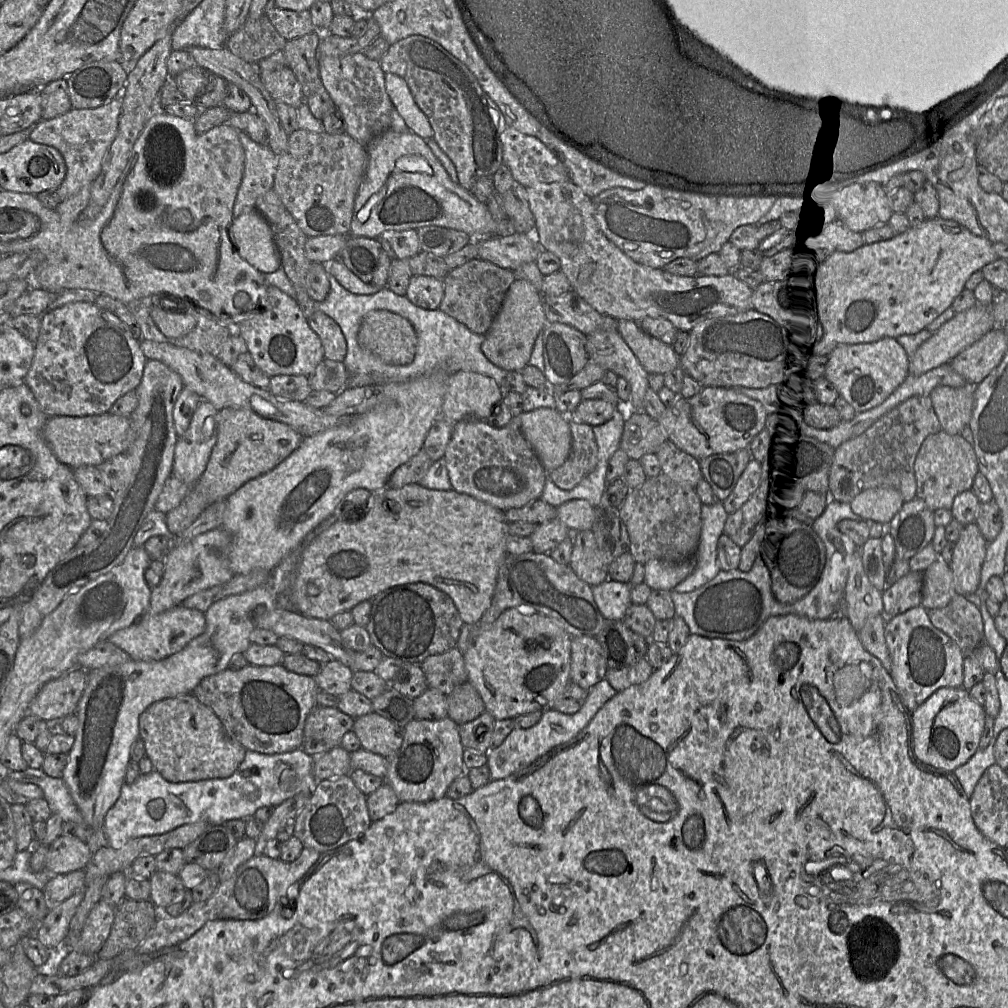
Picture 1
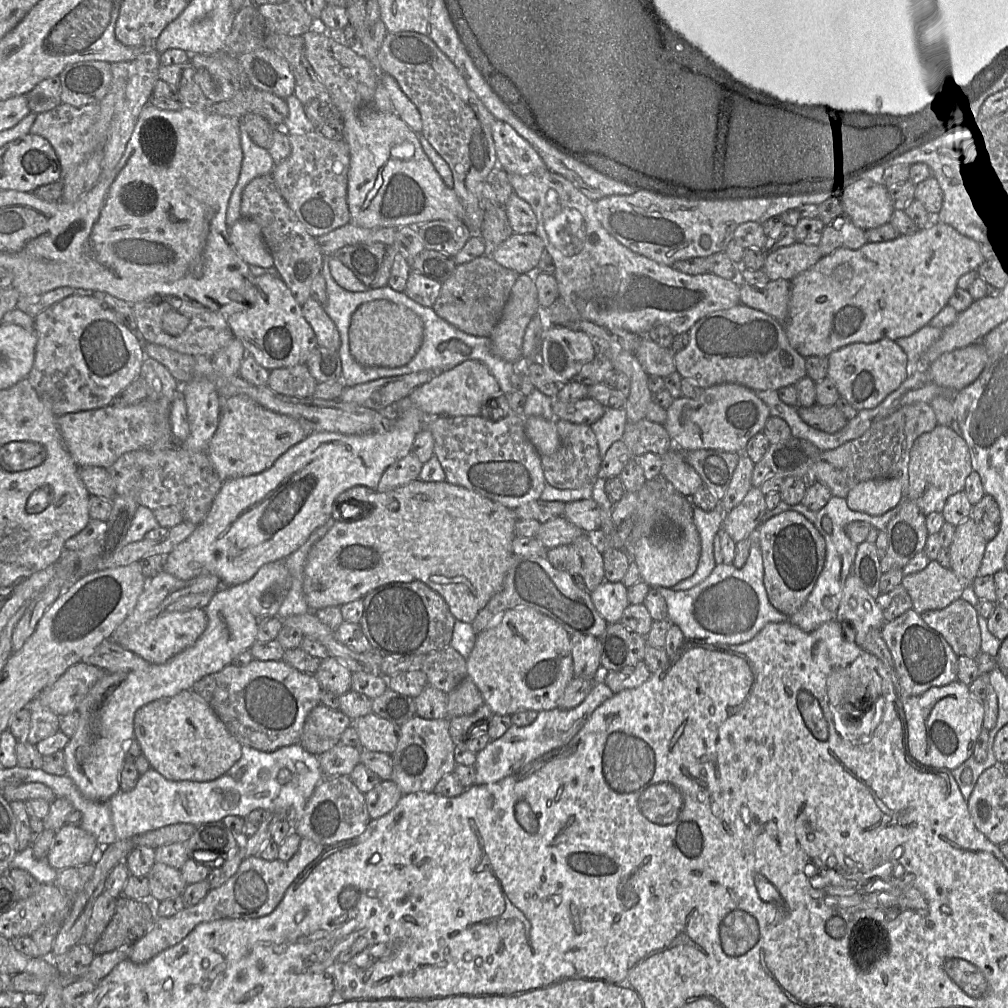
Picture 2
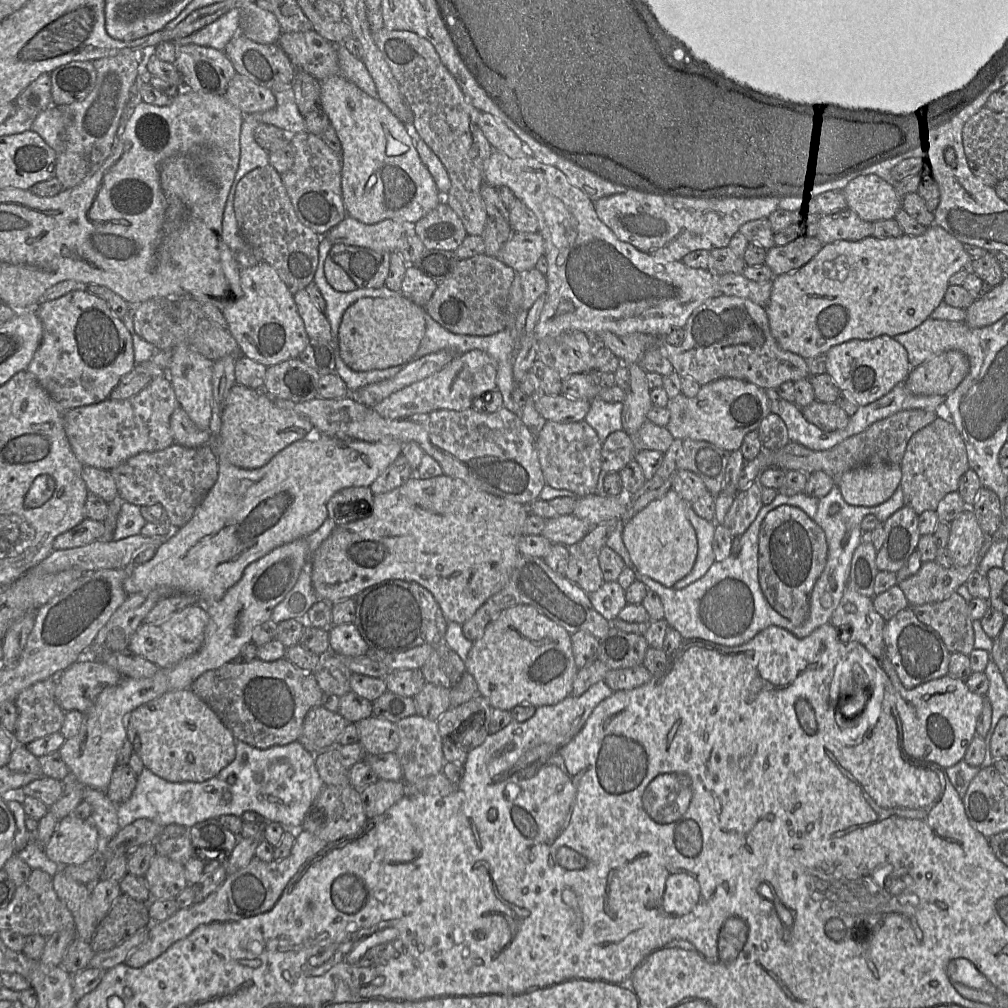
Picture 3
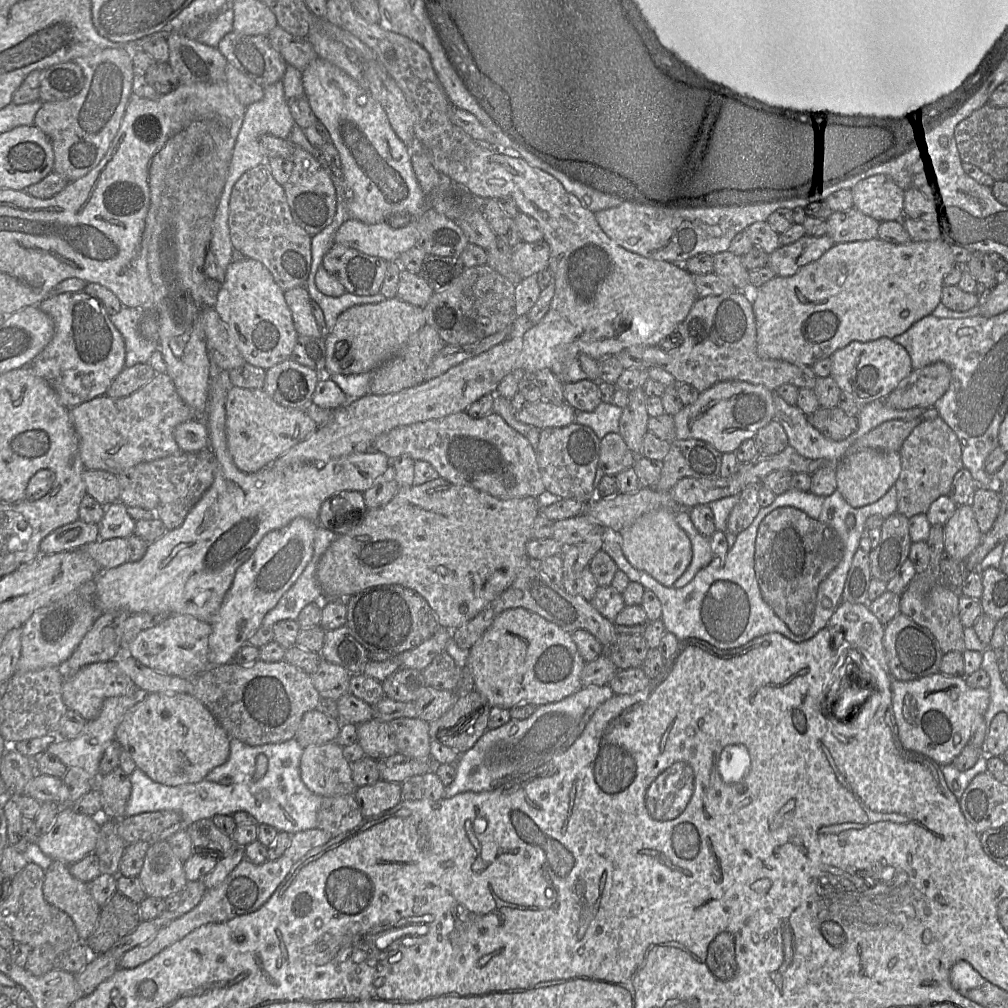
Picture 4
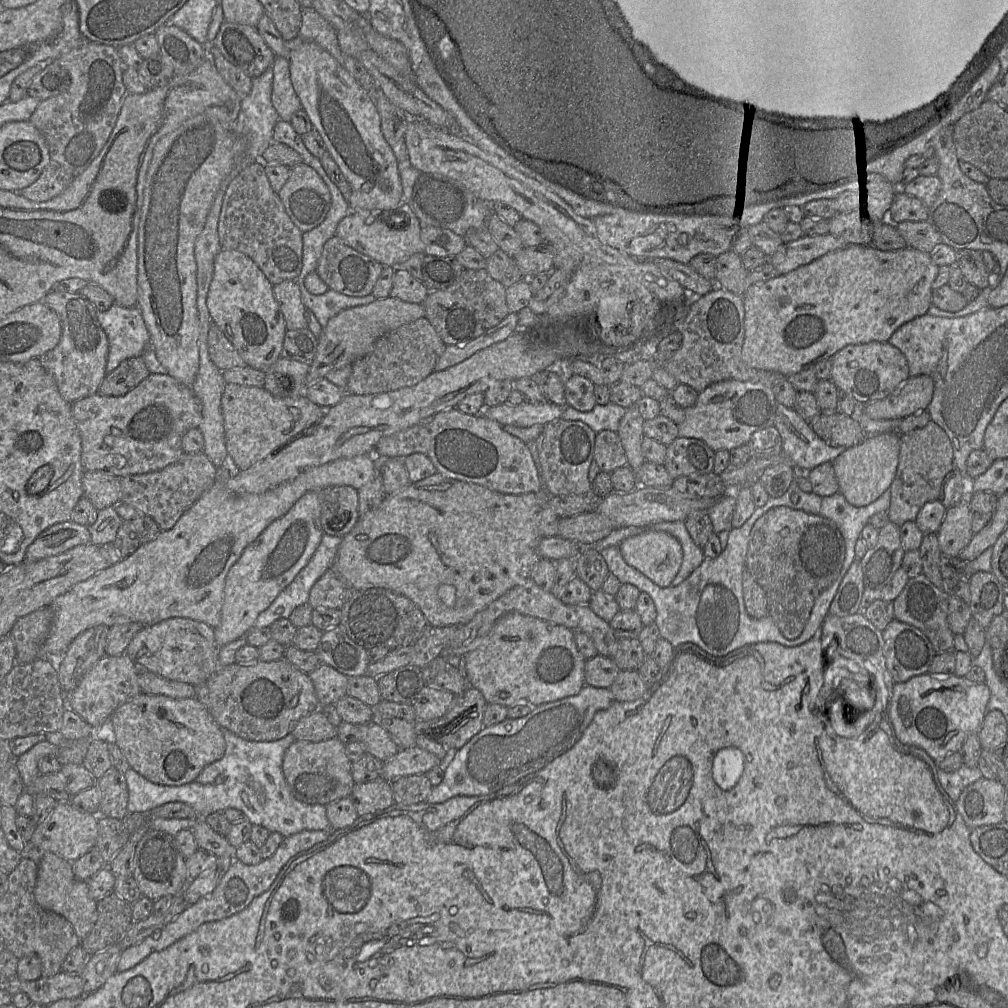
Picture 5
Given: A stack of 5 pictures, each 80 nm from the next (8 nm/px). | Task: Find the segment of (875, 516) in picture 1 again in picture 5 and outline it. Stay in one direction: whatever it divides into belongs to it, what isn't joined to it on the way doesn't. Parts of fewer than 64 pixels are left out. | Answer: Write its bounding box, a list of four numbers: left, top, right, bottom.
[832,432,900,507]

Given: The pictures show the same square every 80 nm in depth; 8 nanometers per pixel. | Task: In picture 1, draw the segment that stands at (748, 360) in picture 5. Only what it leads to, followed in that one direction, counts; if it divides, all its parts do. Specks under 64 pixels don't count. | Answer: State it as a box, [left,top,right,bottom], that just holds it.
[802,217,999,352]

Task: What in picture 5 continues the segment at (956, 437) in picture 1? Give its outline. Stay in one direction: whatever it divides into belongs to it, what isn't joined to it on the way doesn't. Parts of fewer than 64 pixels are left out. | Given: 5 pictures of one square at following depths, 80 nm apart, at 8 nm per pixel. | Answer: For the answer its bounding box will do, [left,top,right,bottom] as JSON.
[887,420,954,526]

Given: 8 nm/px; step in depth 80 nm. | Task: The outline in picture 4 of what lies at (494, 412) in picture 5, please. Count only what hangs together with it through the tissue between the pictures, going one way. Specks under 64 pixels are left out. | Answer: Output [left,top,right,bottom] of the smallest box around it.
[516,400,576,429]

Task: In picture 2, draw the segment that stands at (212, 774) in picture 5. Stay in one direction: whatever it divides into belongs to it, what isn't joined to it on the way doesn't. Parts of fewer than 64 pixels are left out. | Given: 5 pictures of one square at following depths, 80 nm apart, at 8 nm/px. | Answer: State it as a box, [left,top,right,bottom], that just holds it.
[109,743,324,840]

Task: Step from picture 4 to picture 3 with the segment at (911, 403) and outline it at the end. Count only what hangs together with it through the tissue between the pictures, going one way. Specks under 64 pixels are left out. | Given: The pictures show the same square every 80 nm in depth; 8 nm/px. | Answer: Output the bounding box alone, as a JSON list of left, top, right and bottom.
[903,350,969,396]

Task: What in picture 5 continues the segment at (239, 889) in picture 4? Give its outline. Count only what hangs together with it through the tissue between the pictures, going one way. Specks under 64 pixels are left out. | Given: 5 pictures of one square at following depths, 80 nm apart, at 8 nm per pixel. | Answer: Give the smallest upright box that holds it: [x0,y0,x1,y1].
[117,830,330,972]

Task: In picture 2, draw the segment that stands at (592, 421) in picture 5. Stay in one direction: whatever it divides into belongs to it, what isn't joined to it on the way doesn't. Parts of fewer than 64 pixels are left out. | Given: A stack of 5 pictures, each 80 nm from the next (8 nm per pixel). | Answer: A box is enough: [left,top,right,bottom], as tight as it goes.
[590,407,626,460]

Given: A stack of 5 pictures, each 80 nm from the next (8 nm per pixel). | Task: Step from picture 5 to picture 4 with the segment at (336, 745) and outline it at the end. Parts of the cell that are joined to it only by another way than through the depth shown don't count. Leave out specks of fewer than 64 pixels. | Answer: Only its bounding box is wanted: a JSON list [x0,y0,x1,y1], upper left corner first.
[300,742,357,798]

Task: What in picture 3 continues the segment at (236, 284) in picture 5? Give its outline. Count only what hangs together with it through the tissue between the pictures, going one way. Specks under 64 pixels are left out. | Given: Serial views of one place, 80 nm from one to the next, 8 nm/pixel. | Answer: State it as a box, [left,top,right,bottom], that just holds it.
[222,261,310,367]

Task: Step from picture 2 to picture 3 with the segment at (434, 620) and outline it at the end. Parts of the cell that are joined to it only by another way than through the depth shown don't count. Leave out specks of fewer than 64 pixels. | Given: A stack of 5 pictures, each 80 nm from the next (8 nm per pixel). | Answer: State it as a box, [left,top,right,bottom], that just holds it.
[353,580,448,654]

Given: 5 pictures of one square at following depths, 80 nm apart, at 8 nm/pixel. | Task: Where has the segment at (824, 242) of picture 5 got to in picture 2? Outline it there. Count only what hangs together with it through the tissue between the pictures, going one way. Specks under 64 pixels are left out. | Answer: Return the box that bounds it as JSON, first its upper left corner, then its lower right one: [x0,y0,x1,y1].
[762,242,822,281]

